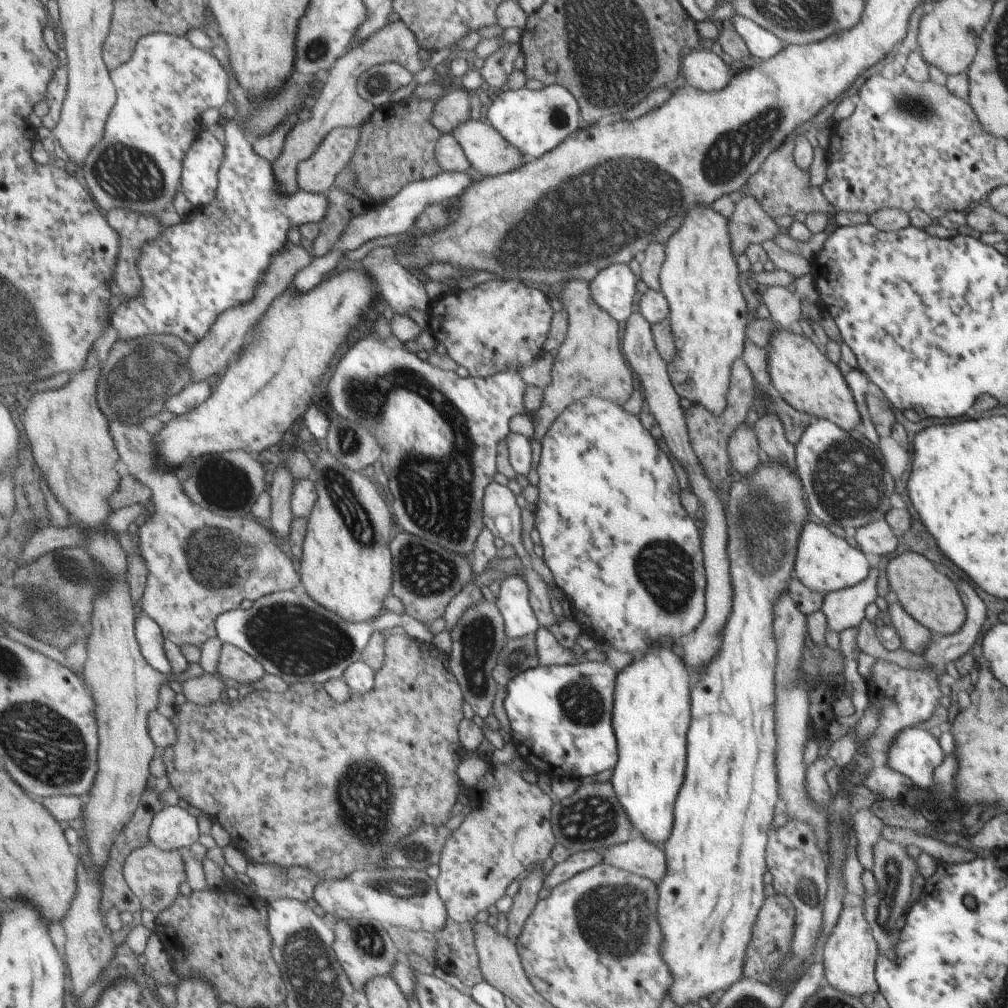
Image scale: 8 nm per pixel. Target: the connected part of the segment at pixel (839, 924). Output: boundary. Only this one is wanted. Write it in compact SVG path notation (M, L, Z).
M863 906L842 908L833 930L819 952L824 966L824 978L828 984L857 998L864 992L877 992L875 968L878 955L877 943L874 941L870 923L864 917Z

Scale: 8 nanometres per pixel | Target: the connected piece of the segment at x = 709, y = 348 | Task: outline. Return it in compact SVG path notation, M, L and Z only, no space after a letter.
M699 203L694 207L691 207L687 212L686 216L683 217L681 225L678 226L677 230L667 237L664 242L664 259L662 260L661 267L658 274L659 288L664 294L665 300L668 304L668 316L667 320L670 322L670 329L674 337L674 345L676 346L676 357L670 363L667 363L671 382L673 387L677 391L679 398L686 398L691 403L702 404L709 412L714 415L719 414L726 406L726 392L729 389L729 378L730 378L730 366L733 365L735 360L741 356L741 348L744 348L743 334L745 334L745 324L748 323L748 316L745 316L745 302L743 302L743 294L737 286L737 268L735 268L735 260L729 252L729 233L727 232L727 220L721 216L721 214L712 210L711 207L702 205Z

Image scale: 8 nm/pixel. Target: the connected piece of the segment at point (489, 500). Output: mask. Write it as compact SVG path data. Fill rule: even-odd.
M490 482L483 497L483 522L495 538L521 552L520 519L513 495L505 485Z

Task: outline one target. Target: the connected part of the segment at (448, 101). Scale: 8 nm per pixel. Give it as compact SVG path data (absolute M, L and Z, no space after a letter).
M456 89L447 92L436 102L433 116L431 116L432 125L441 133L449 133L458 124L467 122L469 118L469 96L465 90Z

